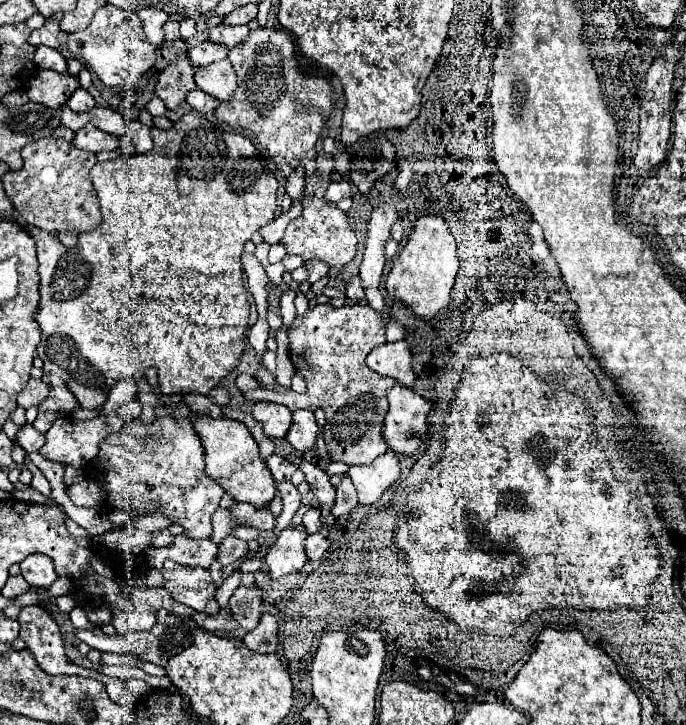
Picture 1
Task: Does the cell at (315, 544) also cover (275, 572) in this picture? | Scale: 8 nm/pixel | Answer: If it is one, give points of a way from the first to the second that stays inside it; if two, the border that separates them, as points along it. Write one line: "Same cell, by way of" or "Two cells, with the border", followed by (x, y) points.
Two cells, with the border (309, 534), (305, 542), (305, 550), (306, 555), (308, 556), (308, 559), (310, 561)

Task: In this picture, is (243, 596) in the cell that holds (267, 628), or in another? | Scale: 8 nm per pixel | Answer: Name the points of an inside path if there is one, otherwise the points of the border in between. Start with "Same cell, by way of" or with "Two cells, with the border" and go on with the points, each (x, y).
Two cells, with the border (244, 632), (253, 631), (258, 626), (258, 623), (262, 618), (263, 612)

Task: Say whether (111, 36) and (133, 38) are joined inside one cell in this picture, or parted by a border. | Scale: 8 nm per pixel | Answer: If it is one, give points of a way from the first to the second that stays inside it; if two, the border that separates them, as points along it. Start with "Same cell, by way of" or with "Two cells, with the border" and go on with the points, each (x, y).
Same cell, by way of (131, 34)

